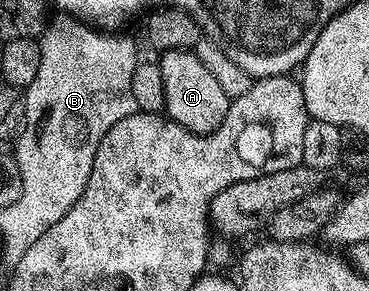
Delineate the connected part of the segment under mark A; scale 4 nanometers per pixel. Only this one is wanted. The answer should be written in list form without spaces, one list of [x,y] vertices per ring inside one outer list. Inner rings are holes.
[[[167,49],[160,54],[163,71],[163,92],[167,94],[165,113],[170,121],[179,123],[192,133],[214,133],[229,110],[230,98],[223,86],[203,67],[203,59],[193,49]]]

